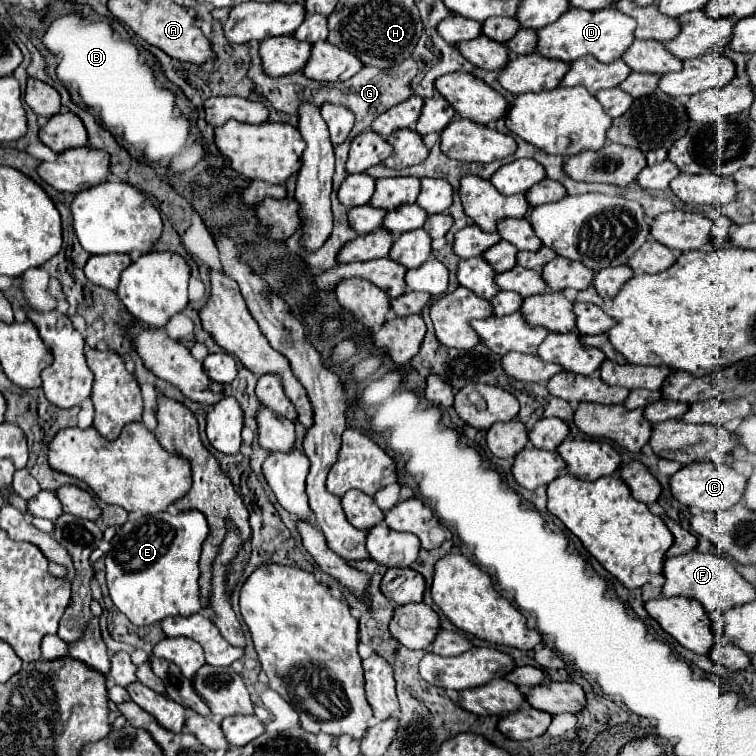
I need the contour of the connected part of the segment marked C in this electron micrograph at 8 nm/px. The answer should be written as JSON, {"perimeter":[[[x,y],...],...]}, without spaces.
{"perimeter":[[[700,461],[700,463],[690,463],[682,467],[676,475],[672,475],[670,489],[672,495],[688,507],[698,507],[702,511],[724,511],[742,501],[746,481],[748,479],[736,473],[736,469],[732,469],[730,465],[714,465],[710,461]]]}

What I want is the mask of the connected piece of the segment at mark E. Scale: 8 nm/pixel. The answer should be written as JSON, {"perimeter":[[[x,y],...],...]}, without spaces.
{"perimeter":[[[188,509],[178,513],[154,513],[140,517],[136,521],[126,521],[110,541],[110,551],[106,553],[106,581],[114,605],[134,623],[152,625],[168,615],[192,615],[202,609],[200,589],[198,589],[198,559],[204,539],[208,537],[208,523],[202,511]]]}

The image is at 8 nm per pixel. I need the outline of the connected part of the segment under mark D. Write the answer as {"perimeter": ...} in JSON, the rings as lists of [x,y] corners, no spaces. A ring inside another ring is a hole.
{"perimeter":[[[570,9],[562,19],[552,25],[546,25],[538,31],[538,47],[536,51],[550,59],[560,59],[572,63],[584,55],[594,55],[602,63],[612,63],[628,51],[636,31],[636,21],[618,9],[600,9],[600,11],[586,11],[586,9]]]}

